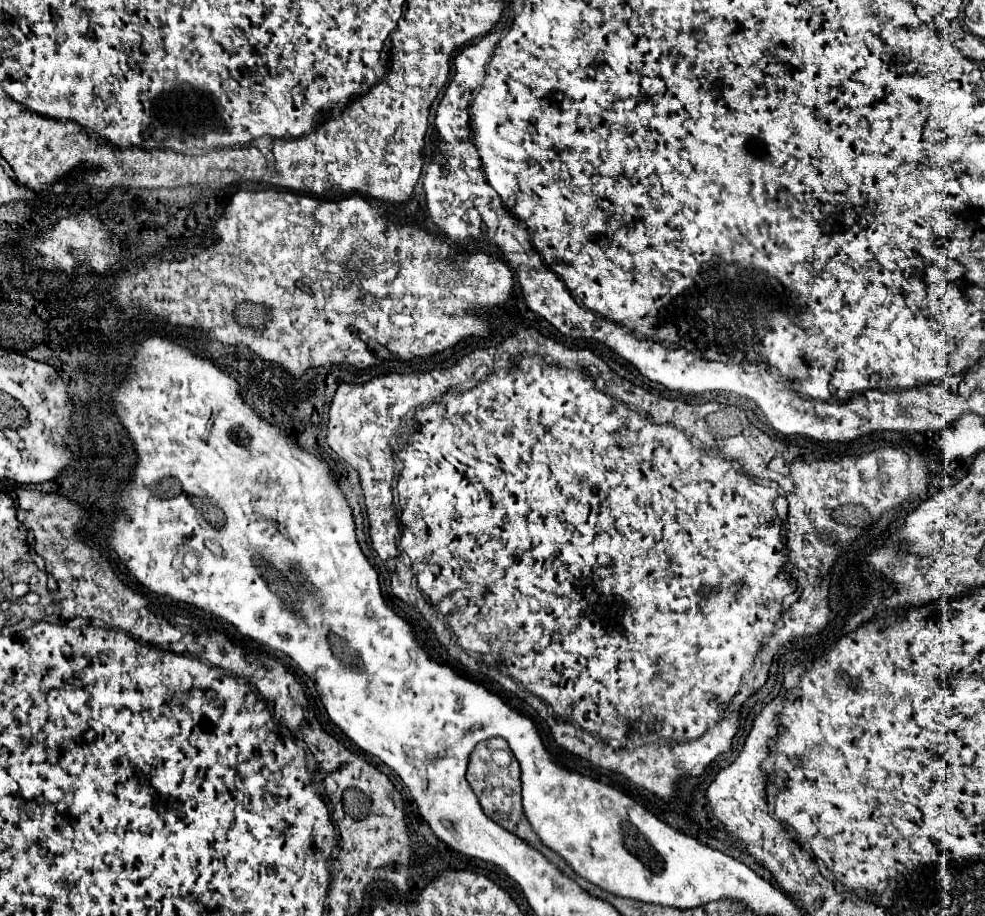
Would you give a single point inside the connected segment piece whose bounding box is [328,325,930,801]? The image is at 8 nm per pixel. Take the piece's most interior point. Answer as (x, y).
(653, 641)

